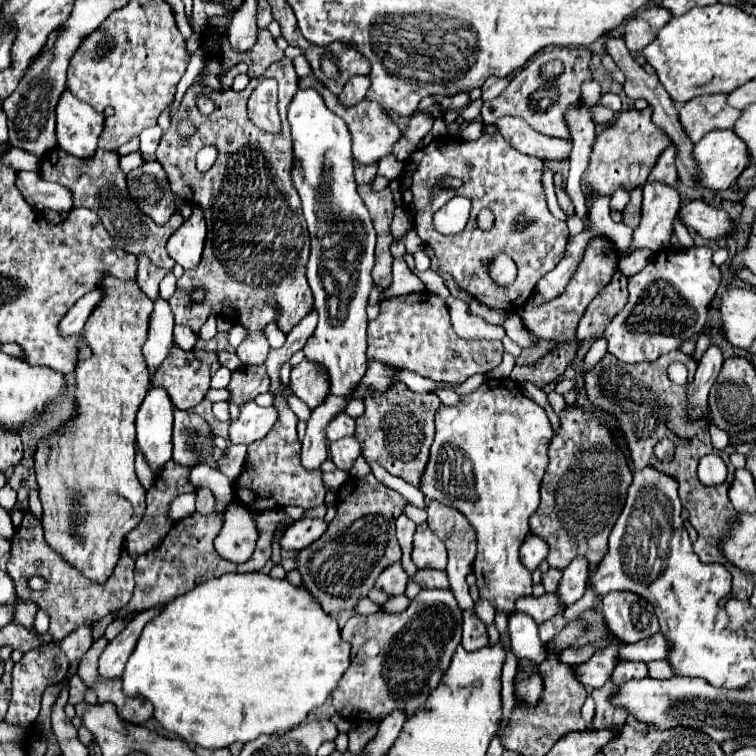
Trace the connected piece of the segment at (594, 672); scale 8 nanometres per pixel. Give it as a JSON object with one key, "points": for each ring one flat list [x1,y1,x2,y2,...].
{"points":[[614,642,614,646,608,646,602,652,596,652,588,662,572,666,578,682,588,690,594,690,606,684,616,666,616,652,618,652,618,642]]}

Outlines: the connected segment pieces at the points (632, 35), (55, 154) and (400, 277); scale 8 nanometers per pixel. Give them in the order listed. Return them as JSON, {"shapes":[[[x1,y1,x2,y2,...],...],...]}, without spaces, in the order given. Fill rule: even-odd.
{"shapes":[[[652,6,634,14,624,26,624,40,628,50,642,50,644,46,648,46,670,18,670,12,662,10,660,6]],[[54,148,42,156,40,176,44,180,58,182,58,184,66,186,74,194,76,208,84,206,84,208,94,210,100,216,110,238,114,238,114,242,118,242,118,246,122,246,124,250,130,250,132,254,146,254,158,268,162,268,162,266,172,268,174,266,174,260,170,260,170,256,166,252,166,242,172,236,172,232,182,224,180,212,176,212,170,218,170,222,166,222,164,226,154,224,154,220,150,216,142,214,142,210,128,196,126,176,118,166,116,152,96,150,96,154,92,158,82,160,82,158,74,158,74,156,66,154,60,148]],[[394,258,392,272,394,272,394,282,384,292,398,296,398,294,410,294,410,292,422,292,424,290,422,280,408,270,408,266,402,258]]]}

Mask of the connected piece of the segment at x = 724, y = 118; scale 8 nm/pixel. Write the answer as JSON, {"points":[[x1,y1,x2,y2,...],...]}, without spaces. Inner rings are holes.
{"points":[[710,94,692,98,678,108,680,124,688,138,696,144,698,138,712,130,728,130,738,120,738,110,726,104,726,94]]}

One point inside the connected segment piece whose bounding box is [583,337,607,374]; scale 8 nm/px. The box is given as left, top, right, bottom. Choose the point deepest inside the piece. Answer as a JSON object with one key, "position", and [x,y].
{"position":[598,349]}

